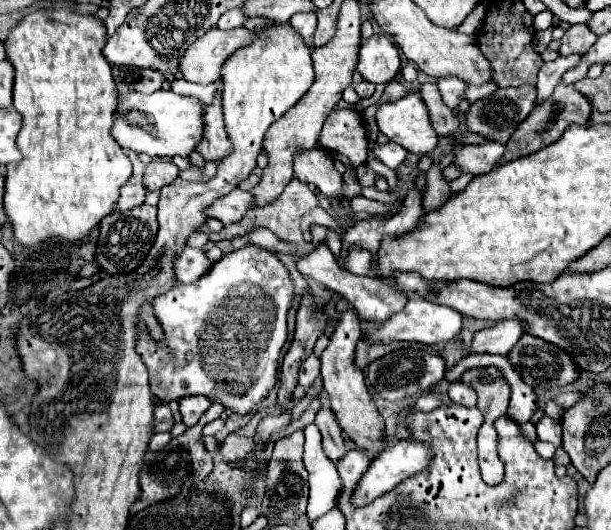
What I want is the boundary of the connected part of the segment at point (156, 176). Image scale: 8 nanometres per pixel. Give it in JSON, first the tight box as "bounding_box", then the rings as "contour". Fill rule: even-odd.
{"bounding_box":[144,160,180,190],"contour":[[[158,160],[158,162],[150,162],[146,172],[144,172],[144,184],[148,186],[148,190],[160,190],[164,186],[168,186],[170,182],[174,182],[180,174],[180,168],[176,164],[172,164],[170,160]]]}

